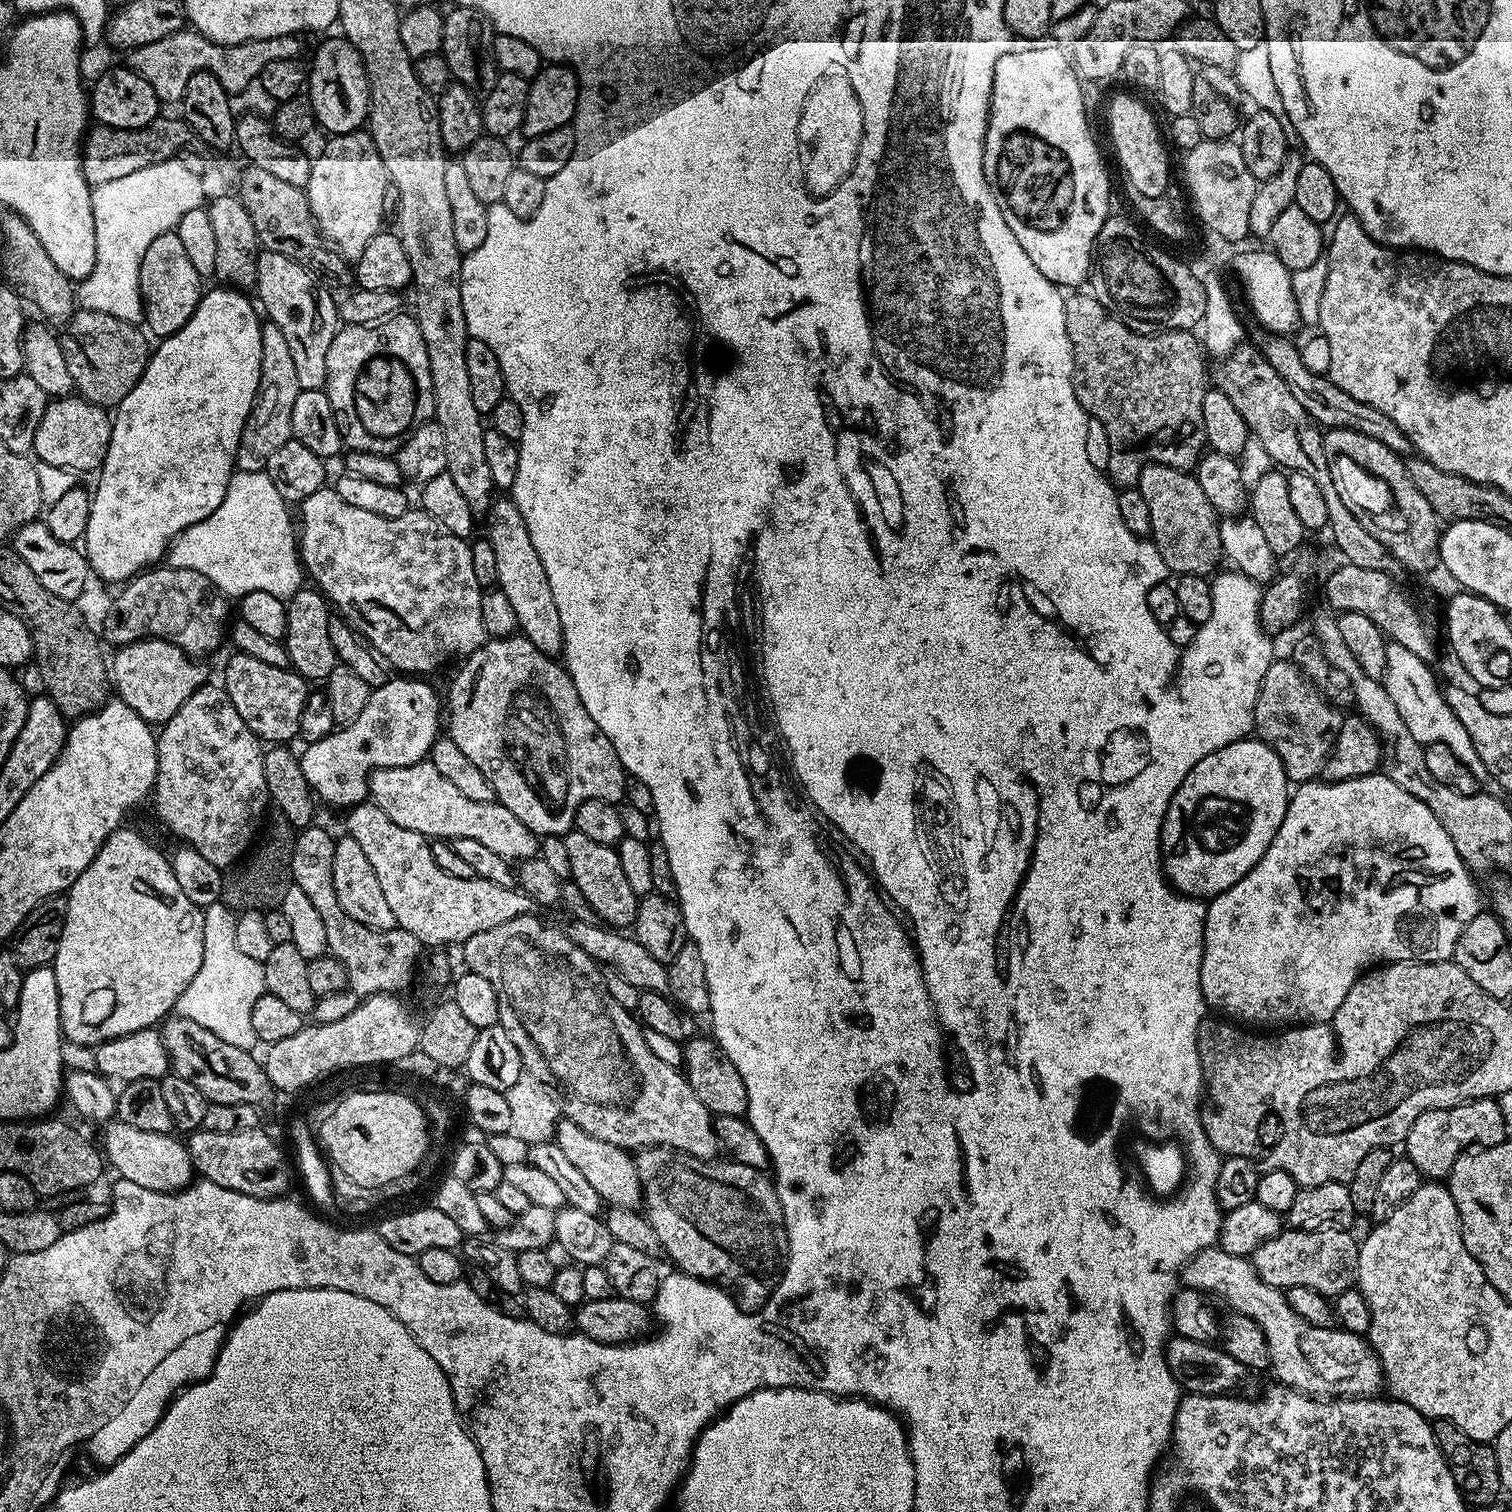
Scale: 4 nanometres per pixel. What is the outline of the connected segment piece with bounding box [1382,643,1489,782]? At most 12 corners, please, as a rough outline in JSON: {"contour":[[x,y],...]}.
{"contour":[[1389,643],[1382,681],[1419,744],[1489,779],[1429,661]]}

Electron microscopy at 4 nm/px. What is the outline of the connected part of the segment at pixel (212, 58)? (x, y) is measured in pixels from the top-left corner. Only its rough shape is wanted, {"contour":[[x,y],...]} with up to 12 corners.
{"contour":[[185,30],[133,48],[126,64],[161,102],[180,102],[190,78],[213,72],[243,92],[296,36],[215,44]]}

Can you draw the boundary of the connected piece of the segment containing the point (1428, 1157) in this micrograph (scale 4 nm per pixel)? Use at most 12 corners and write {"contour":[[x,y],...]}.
{"contour":[[1499,1099],[1426,1110],[1402,1148],[1440,1182],[1461,1152],[1505,1138]]}

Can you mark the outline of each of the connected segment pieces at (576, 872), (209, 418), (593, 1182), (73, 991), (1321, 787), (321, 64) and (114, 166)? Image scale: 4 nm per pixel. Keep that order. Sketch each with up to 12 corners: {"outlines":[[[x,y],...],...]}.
{"outlines":[[[564,833],[571,883],[595,919],[633,925],[638,898],[615,847]],[[232,286],[114,408],[82,541],[127,582],[226,498],[262,316]],[[565,1118],[554,1143],[601,1201],[635,1209],[642,1189],[625,1149]],[[134,829],[78,874],[60,1031],[97,1046],[175,1009],[204,909]],[[1390,777],[1309,780],[1207,905],[1213,1013],[1327,1024],[1480,888]],[[321,42],[306,76],[315,123],[337,136],[370,116],[364,60]],[[167,114],[94,128],[82,145],[93,186],[175,160],[194,140]]]}

